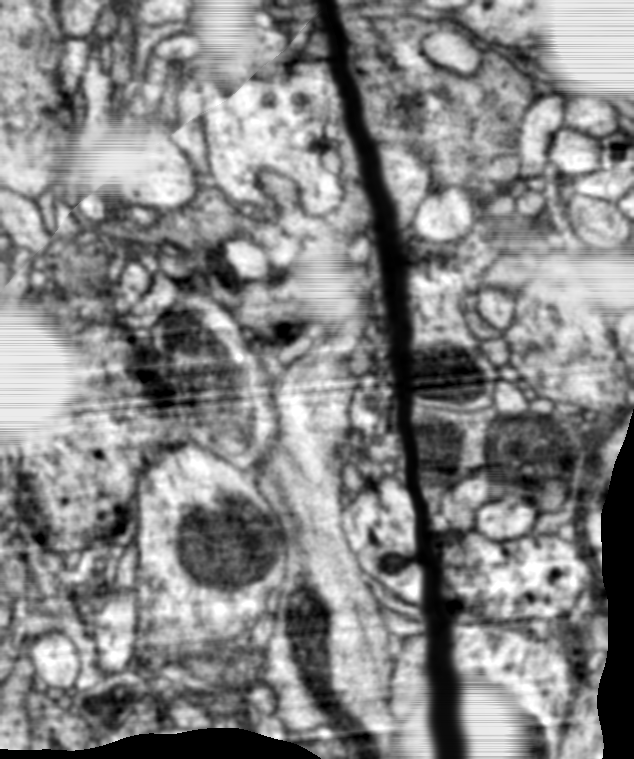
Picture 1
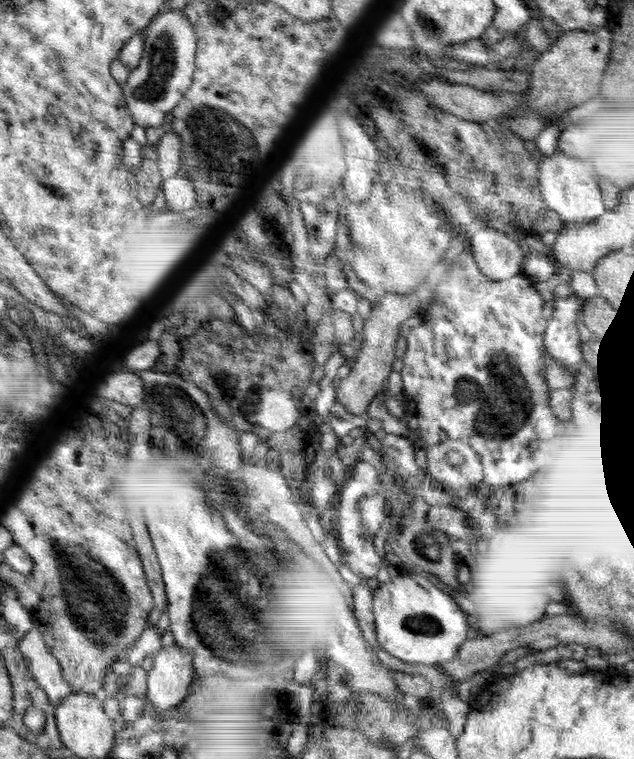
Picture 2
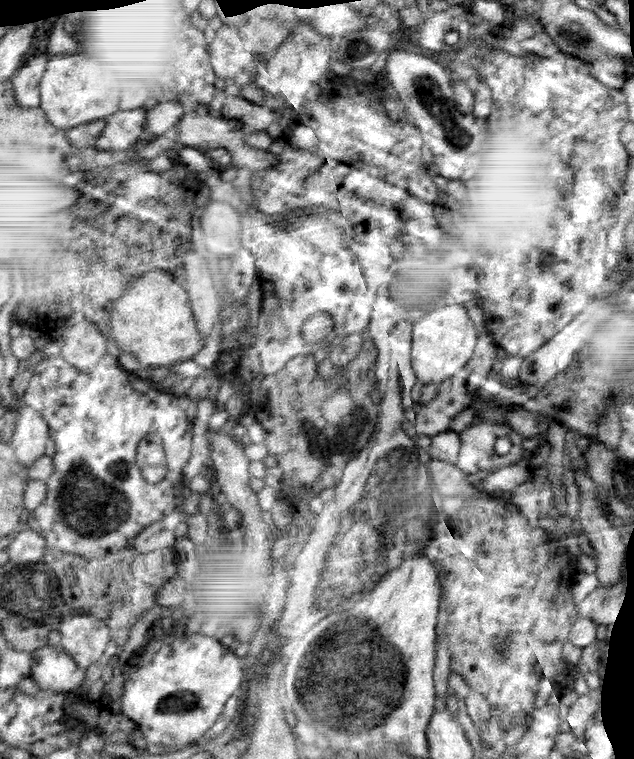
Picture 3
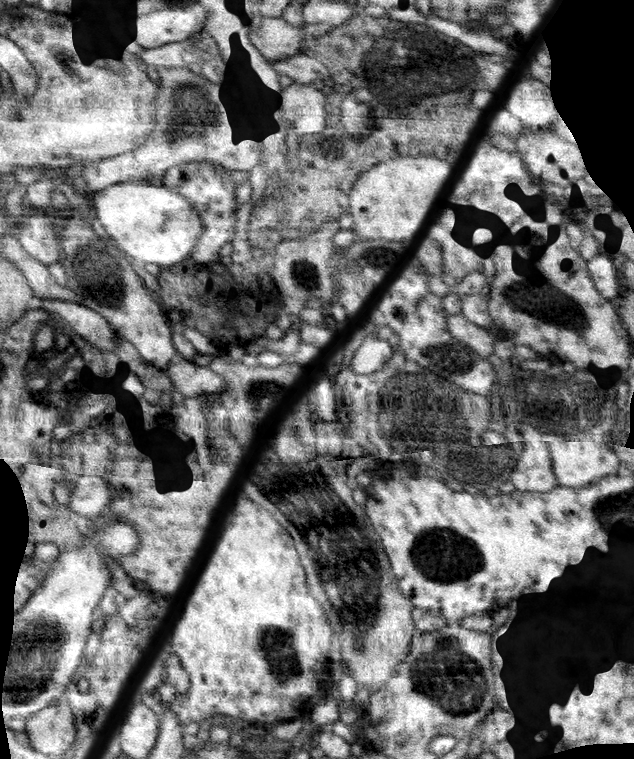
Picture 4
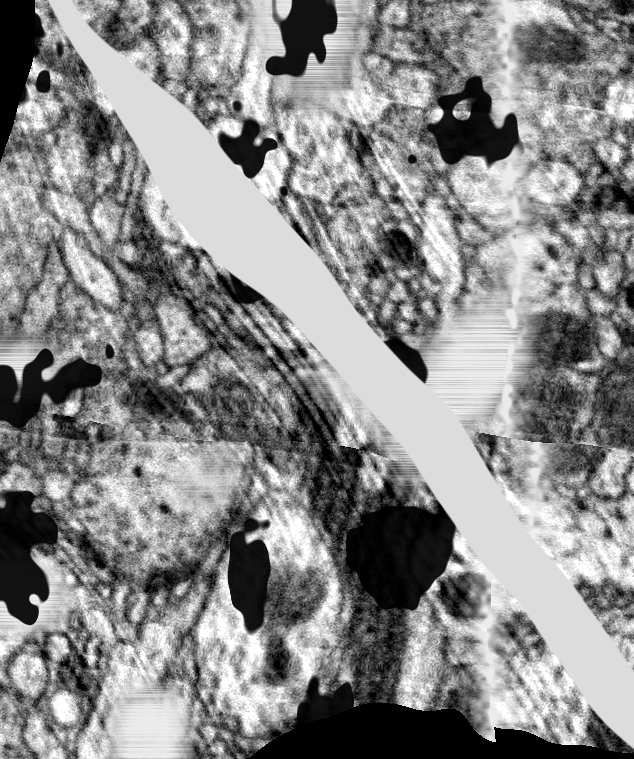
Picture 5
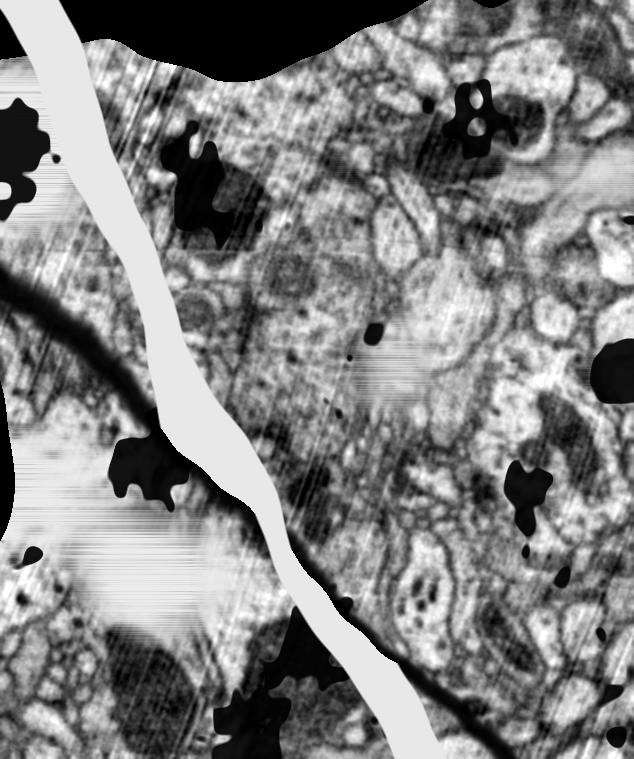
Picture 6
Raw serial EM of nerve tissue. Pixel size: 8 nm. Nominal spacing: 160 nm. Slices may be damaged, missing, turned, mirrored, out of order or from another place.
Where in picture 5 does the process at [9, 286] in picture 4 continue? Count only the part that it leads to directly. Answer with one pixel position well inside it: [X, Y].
[43, 302]

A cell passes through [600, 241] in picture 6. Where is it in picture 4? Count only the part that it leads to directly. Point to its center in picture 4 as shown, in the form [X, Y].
[533, 103]

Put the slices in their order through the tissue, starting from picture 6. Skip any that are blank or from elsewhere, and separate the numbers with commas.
6, 2, 3, 1, 5, 4

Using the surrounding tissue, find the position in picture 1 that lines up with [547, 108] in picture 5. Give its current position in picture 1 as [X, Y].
[451, 145]

